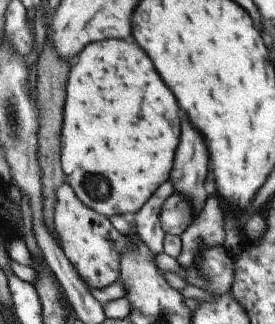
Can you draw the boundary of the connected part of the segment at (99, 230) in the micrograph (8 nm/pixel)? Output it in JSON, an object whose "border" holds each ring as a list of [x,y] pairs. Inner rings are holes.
{"border":[[[65,181],[56,191],[56,203],[52,215],[54,231],[60,249],[64,252],[70,265],[78,272],[78,275],[88,281],[92,289],[102,289],[110,285],[118,277],[120,255],[126,249],[134,249],[124,234],[120,234],[108,218],[86,207],[72,191],[72,187]]]}

